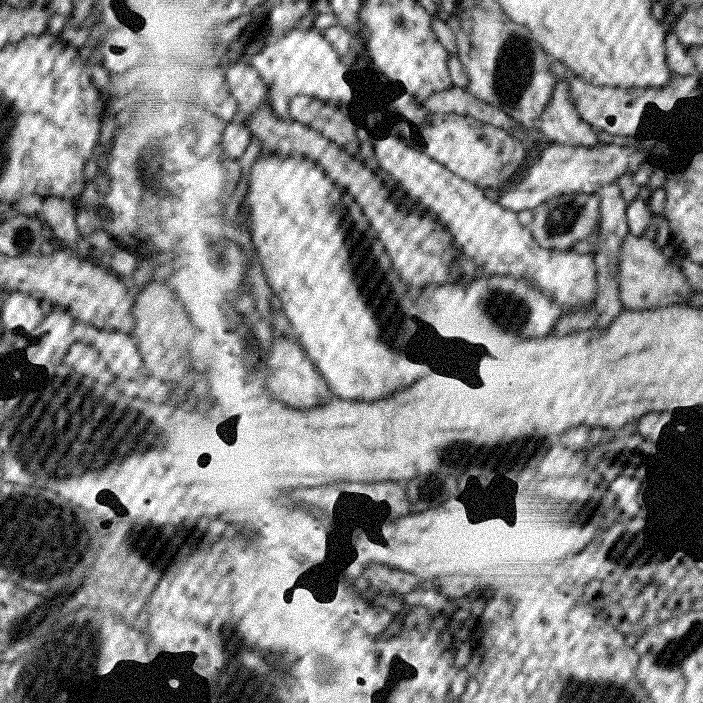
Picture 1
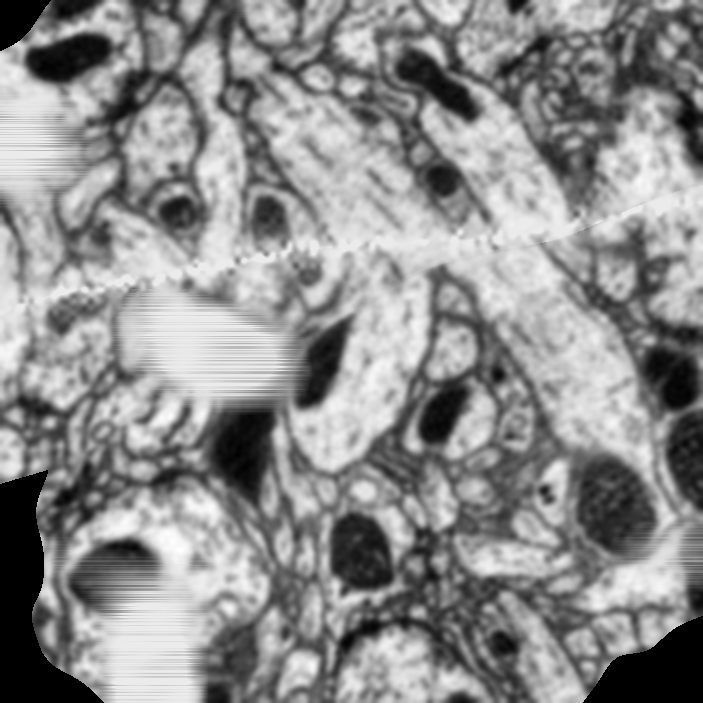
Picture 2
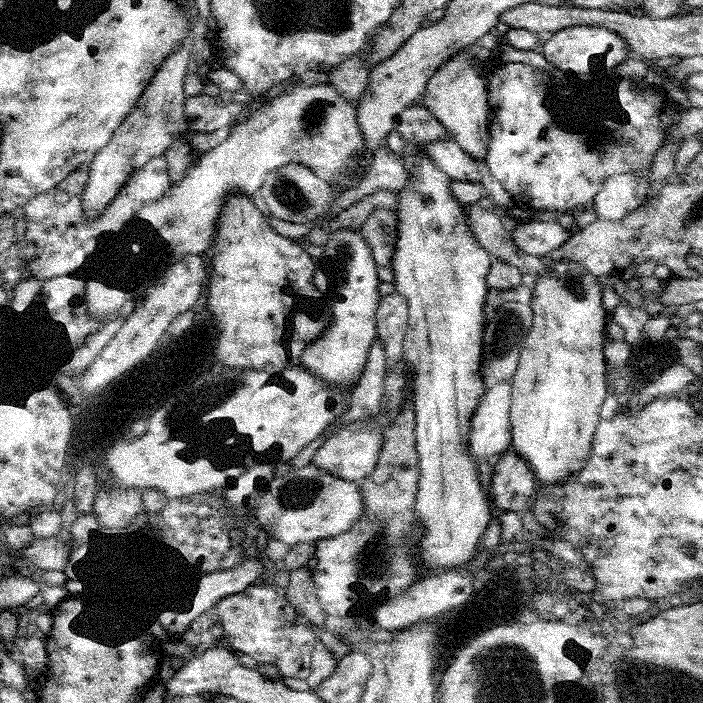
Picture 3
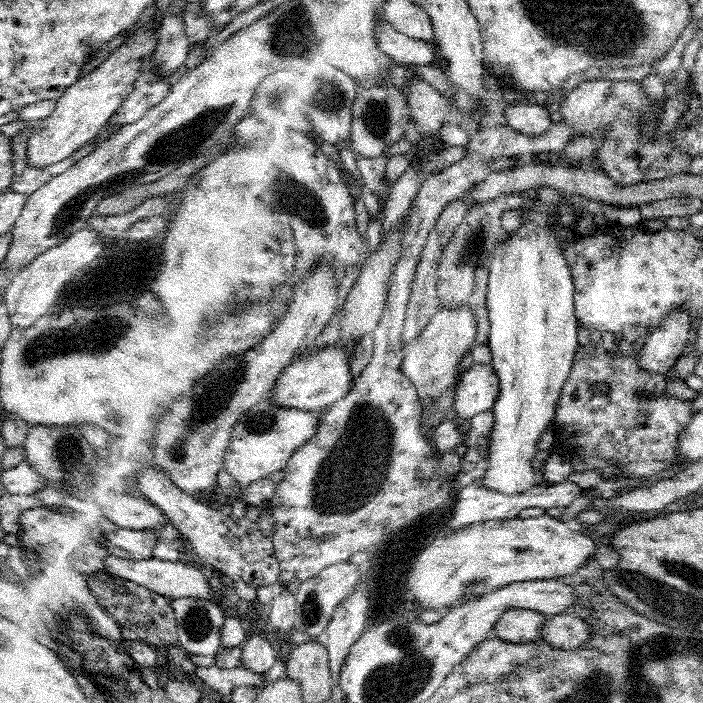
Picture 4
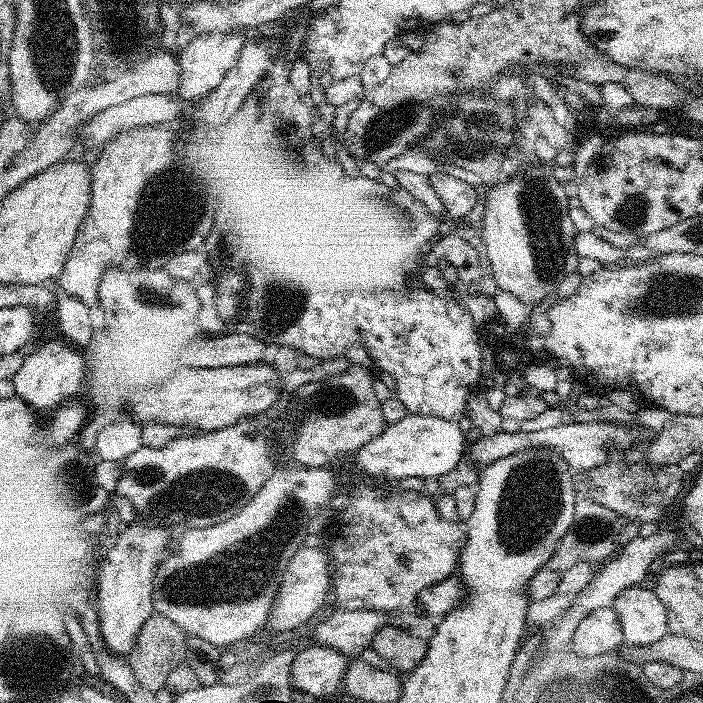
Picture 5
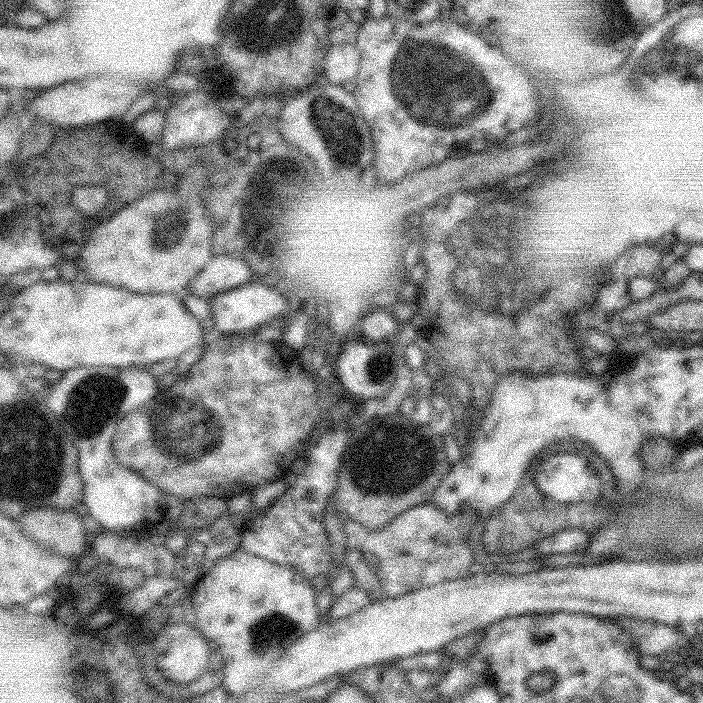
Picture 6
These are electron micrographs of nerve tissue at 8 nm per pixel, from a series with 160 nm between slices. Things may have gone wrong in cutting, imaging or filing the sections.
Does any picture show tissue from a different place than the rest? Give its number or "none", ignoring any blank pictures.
6

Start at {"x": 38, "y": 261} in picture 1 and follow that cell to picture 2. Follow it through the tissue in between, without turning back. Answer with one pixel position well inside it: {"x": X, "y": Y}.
{"x": 547, "y": 671}

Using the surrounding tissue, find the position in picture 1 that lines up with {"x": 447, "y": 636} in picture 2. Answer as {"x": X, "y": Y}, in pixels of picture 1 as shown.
{"x": 45, "y": 199}

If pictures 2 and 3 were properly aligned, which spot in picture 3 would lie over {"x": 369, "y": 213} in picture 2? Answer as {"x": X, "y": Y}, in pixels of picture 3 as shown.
{"x": 433, "y": 302}

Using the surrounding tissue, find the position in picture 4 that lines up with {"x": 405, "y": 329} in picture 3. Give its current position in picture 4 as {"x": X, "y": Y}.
{"x": 387, "y": 214}

